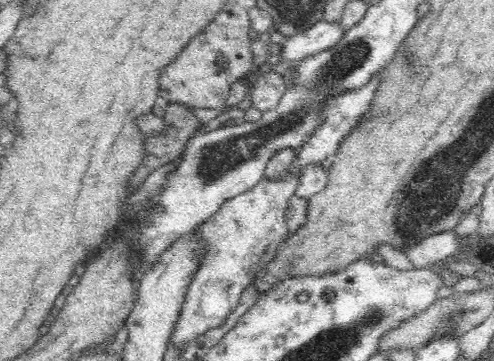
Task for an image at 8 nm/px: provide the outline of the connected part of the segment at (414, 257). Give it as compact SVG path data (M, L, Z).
M444 230L444 233L422 239L418 245L408 246L403 253L416 268L429 268L441 264L458 251L460 247L455 230Z

